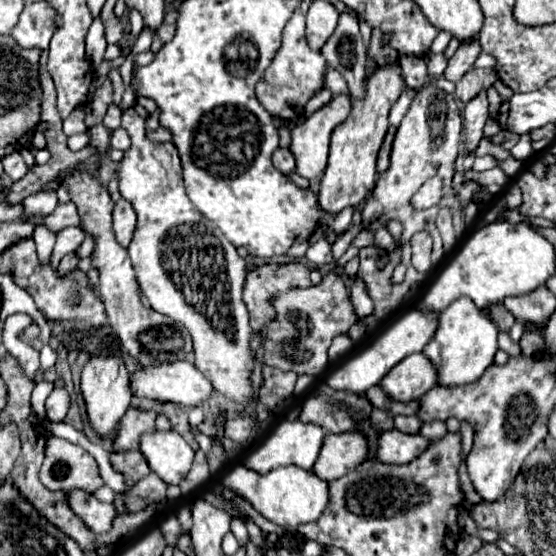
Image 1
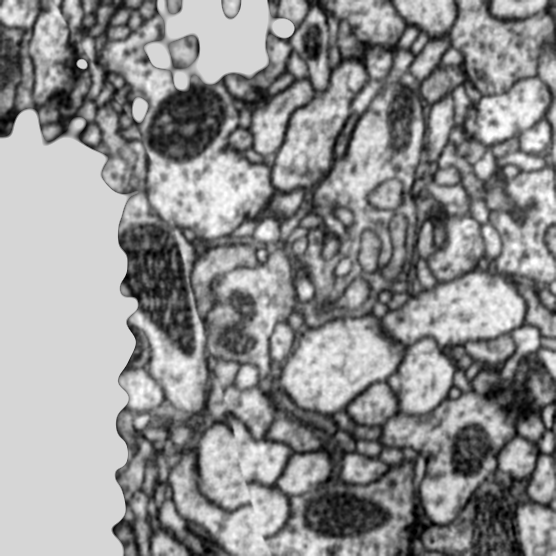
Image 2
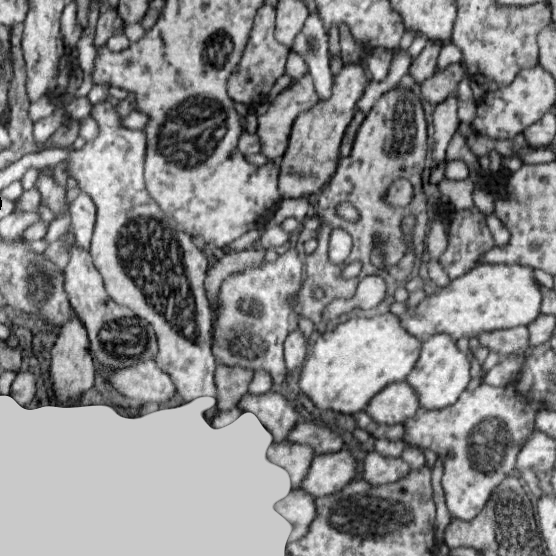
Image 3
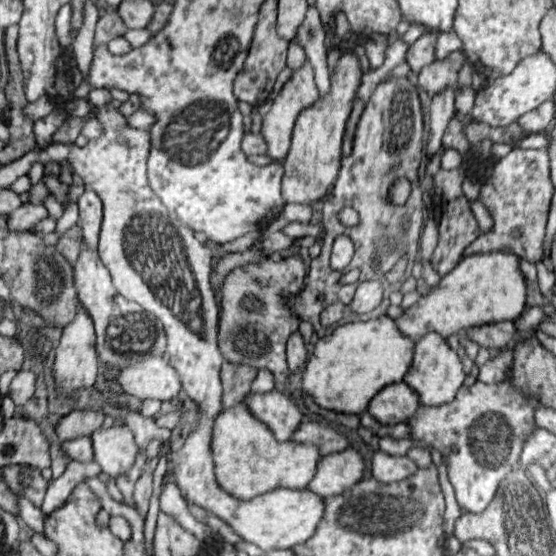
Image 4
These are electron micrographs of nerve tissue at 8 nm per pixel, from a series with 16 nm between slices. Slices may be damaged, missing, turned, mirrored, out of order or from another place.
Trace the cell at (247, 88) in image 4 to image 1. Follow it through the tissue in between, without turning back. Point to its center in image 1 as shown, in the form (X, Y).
(300, 71)

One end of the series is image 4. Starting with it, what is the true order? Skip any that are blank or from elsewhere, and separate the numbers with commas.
4, 3, 2, 1

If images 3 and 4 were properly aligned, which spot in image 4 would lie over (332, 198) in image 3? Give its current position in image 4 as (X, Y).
(336, 204)

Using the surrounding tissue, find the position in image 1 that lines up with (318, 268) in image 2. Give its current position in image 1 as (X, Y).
(373, 282)

